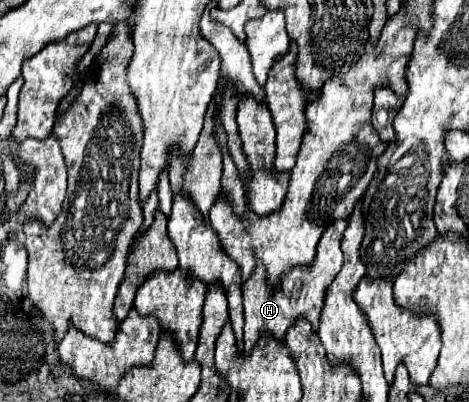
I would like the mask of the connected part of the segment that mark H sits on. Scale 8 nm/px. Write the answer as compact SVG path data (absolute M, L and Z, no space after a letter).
M347 217L341 221L331 223L325 231L323 237L319 239L317 245L317 257L311 263L311 269L291 269L283 279L281 279L281 287L279 289L271 289L265 283L265 269L263 265L259 265L255 269L255 273L251 275L251 279L243 285L243 309L245 309L245 355L249 355L257 341L263 337L263 333L269 333L271 339L283 343L285 341L285 333L291 325L295 325L295 321L305 319L311 323L313 331L317 331L319 327L319 317L321 317L321 309L323 309L323 297L327 295L327 289L331 285L331 281L335 279L335 275L341 271L343 265L343 253L339 249L341 239L343 239L343 231L347 227Z

